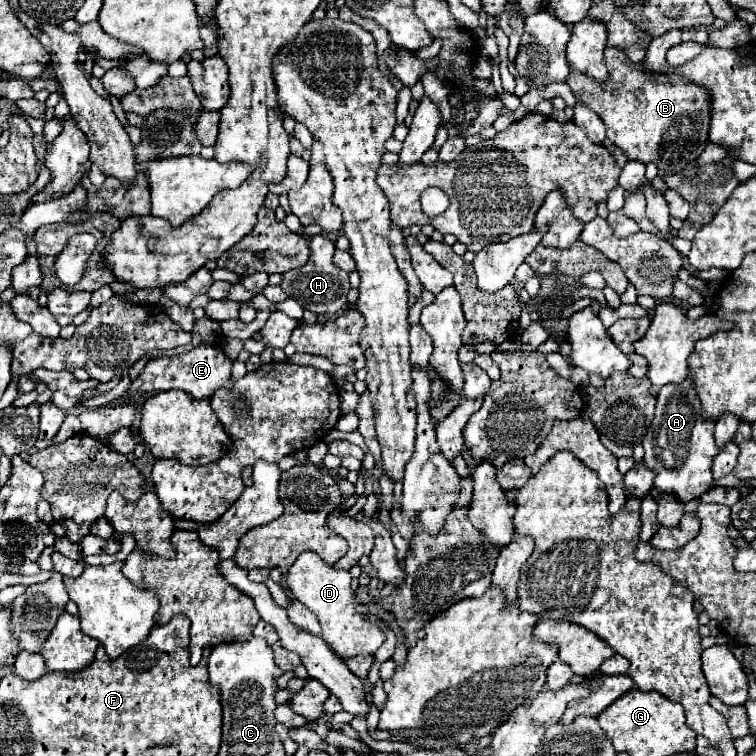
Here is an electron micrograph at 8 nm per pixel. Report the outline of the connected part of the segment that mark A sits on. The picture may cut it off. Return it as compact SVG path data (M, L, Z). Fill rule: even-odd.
M686 378L680 384L668 384L660 390L658 394L658 402L656 402L656 416L648 428L648 434L642 442L646 454L644 454L644 464L656 472L654 478L654 486L660 490L668 490L672 494L676 494L678 502L686 504L692 498L700 498L706 490L710 490L712 486L712 458L718 454L716 444L714 444L714 420L712 418L704 418L702 416L702 408L700 408L700 398L692 386L692 382Z

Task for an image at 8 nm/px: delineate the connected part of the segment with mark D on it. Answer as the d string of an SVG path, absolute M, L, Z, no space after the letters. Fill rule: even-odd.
M302 552L298 556L298 560L290 566L286 584L292 592L292 596L318 616L324 640L340 656L352 658L356 654L374 654L382 646L384 632L378 626L370 624L366 620L366 616L356 610L356 604L352 598L352 588L350 588L352 576L348 570L336 570L336 568L328 566L314 552Z

